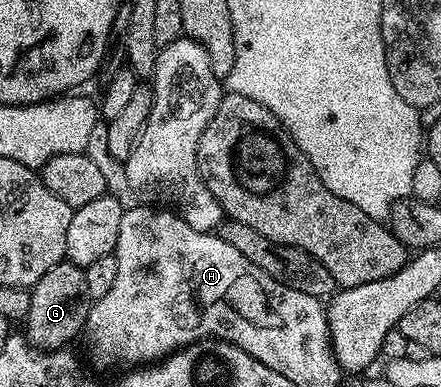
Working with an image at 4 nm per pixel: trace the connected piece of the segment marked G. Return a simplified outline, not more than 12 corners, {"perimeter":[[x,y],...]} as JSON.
{"perimeter":[[63,259],[32,286],[24,322],[47,351],[83,332],[91,306],[83,266]]}

